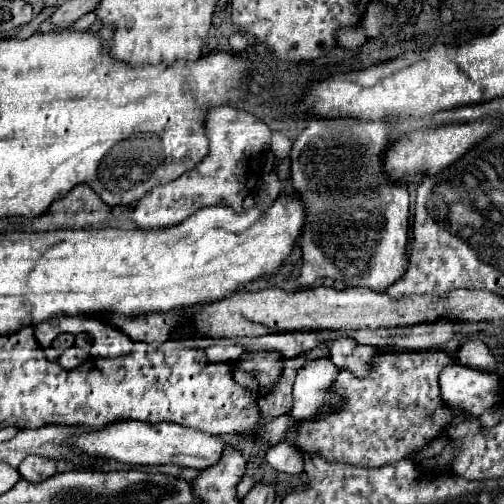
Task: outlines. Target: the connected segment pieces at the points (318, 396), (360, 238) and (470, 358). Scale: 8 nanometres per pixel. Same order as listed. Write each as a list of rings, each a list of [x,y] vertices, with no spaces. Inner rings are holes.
[[[309,358],[297,370],[293,384],[293,406],[289,416],[293,420],[311,418],[311,414],[319,414],[329,406],[329,384],[337,378],[339,368],[331,362],[331,358]]]
[[[309,120],[307,128],[299,134],[299,138],[293,142],[291,146],[291,180],[293,180],[293,188],[305,198],[307,204],[307,220],[305,220],[305,230],[301,234],[301,250],[303,250],[303,268],[301,268],[301,276],[299,276],[299,284],[301,288],[309,286],[313,280],[317,278],[331,278],[339,284],[343,284],[345,288],[369,288],[369,290],[387,290],[391,286],[391,282],[397,282],[397,278],[401,278],[401,274],[405,272],[405,266],[409,266],[409,254],[407,254],[407,232],[409,232],[409,194],[405,186],[397,186],[397,184],[389,184],[379,168],[379,156],[381,150],[387,148],[391,140],[391,128],[387,122],[357,122],[357,120],[331,120],[331,122],[321,122],[321,120]]]
[[[467,340],[459,346],[459,360],[471,368],[479,370],[495,370],[497,360],[489,352],[489,348],[479,340]]]

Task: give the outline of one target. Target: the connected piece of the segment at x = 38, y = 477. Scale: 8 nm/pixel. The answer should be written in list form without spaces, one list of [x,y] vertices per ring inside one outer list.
[[[29,456],[19,464],[19,474],[29,482],[41,482],[49,478],[53,472],[57,472],[57,462],[53,458],[41,458],[41,456]]]

